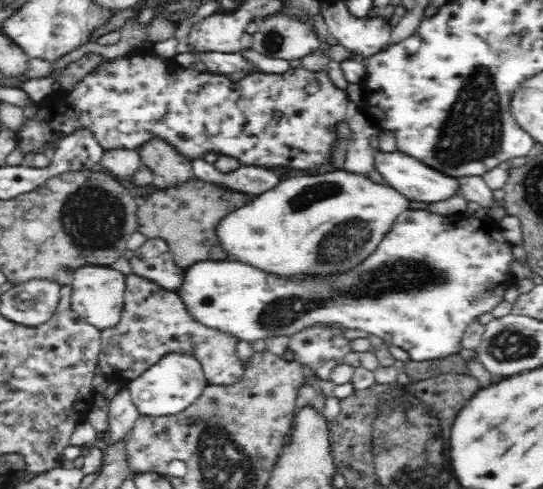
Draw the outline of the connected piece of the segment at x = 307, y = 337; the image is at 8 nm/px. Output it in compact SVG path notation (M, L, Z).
M313 324L289 336L289 352L301 366L309 367L319 381L329 380L331 371L354 352L352 340L343 335L343 324Z

